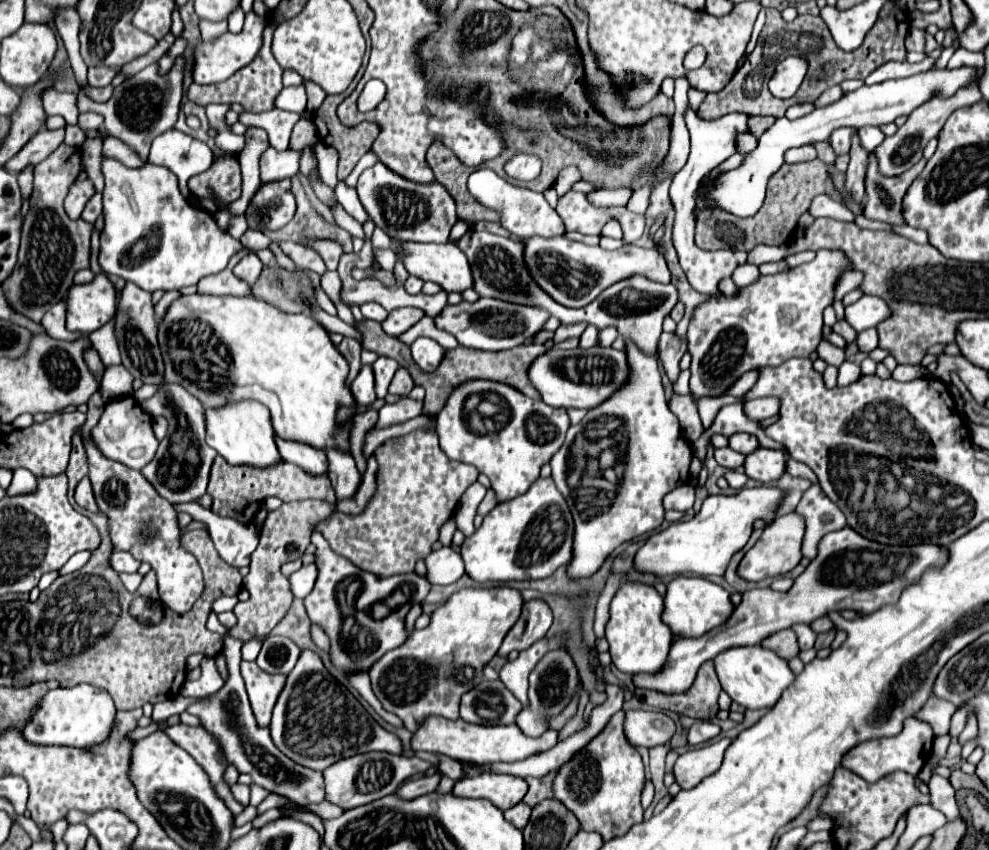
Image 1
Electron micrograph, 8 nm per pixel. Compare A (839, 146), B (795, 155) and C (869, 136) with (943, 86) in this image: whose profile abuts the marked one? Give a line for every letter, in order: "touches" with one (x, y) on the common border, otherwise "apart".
A: touches (840, 127)
B: touches (793, 148)
C: touches (868, 125)

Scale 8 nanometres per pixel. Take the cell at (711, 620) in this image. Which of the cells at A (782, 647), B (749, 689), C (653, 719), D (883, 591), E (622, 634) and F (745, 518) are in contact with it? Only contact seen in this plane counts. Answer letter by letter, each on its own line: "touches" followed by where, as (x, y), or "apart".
A: apart
B: apart
C: apart
D: touches (711, 628)
E: touches (662, 619)
F: touches (691, 574)

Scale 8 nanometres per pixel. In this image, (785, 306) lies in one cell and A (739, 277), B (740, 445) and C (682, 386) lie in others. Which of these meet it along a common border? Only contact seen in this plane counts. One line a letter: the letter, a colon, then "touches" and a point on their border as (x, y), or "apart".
A: touches (750, 283)
B: apart
C: touches (689, 382)

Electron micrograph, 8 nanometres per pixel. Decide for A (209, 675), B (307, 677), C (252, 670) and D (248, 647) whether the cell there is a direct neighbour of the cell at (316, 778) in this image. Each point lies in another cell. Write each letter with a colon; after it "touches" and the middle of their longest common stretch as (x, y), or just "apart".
A: touches (215, 692)
B: touches (275, 744)
C: touches (248, 697)
D: touches (240, 652)

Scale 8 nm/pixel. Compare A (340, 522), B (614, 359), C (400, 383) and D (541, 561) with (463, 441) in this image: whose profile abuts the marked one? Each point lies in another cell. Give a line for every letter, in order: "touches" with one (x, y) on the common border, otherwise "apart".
A: touches (447, 455)
B: touches (552, 405)
C: apart
D: touches (521, 494)

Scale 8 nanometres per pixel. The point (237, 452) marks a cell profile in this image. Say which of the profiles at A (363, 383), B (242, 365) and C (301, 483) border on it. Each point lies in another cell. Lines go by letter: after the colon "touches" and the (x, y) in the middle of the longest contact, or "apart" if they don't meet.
A: apart
B: touches (255, 401)
C: touches (246, 465)

